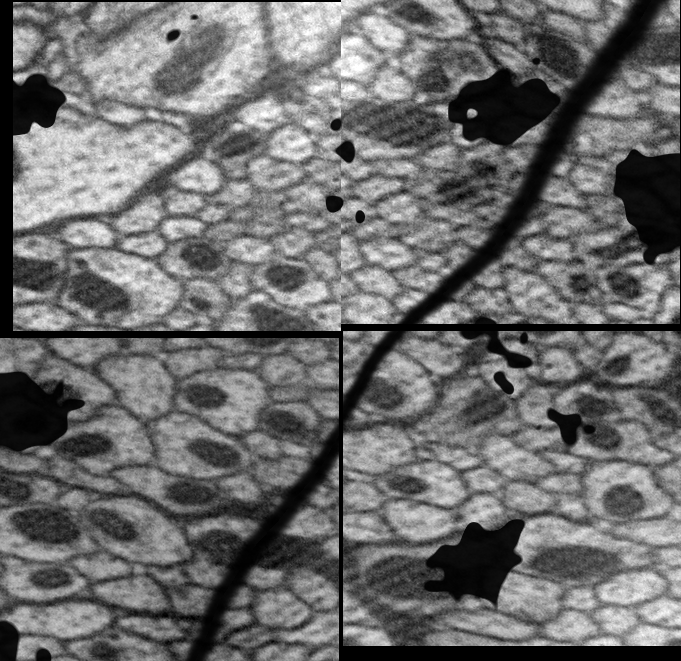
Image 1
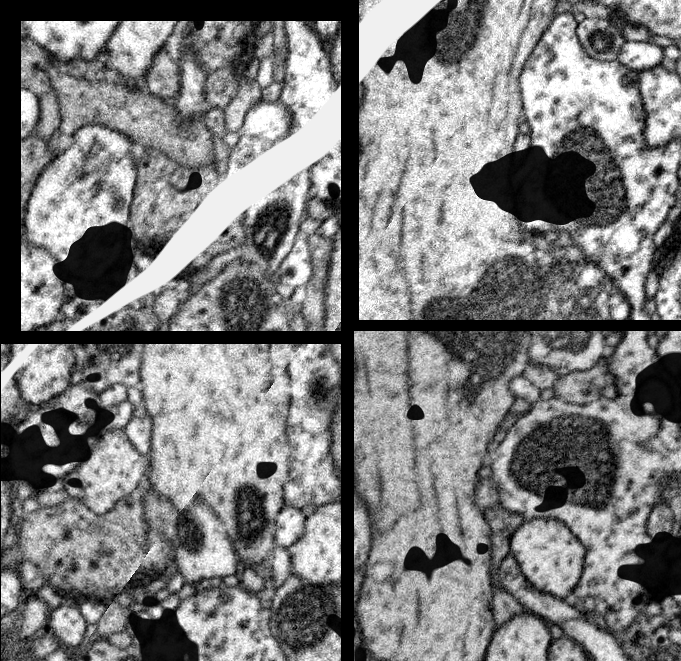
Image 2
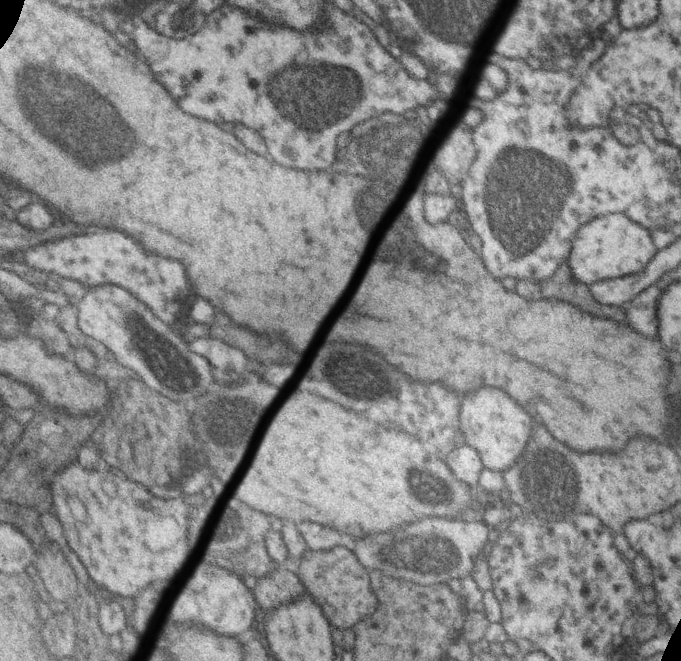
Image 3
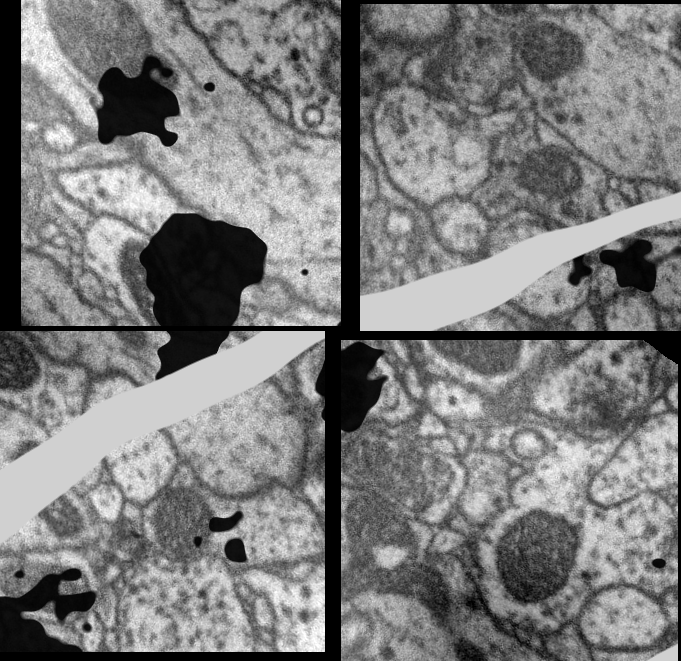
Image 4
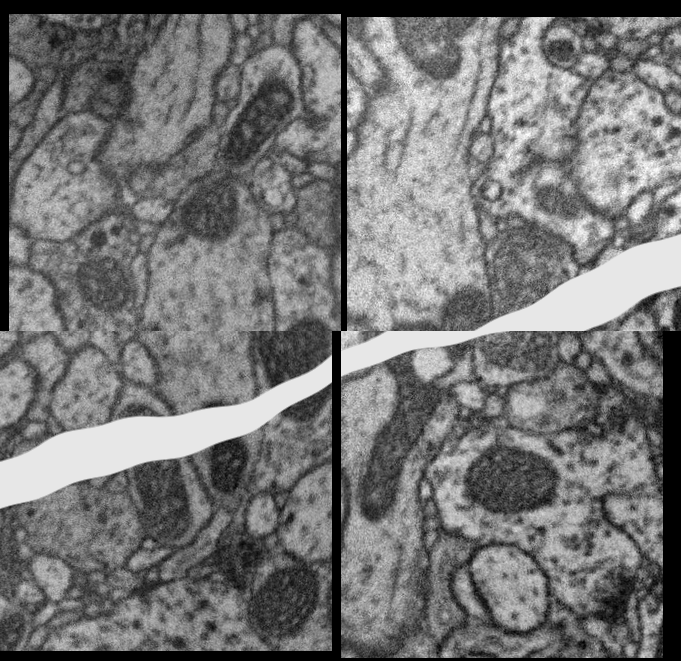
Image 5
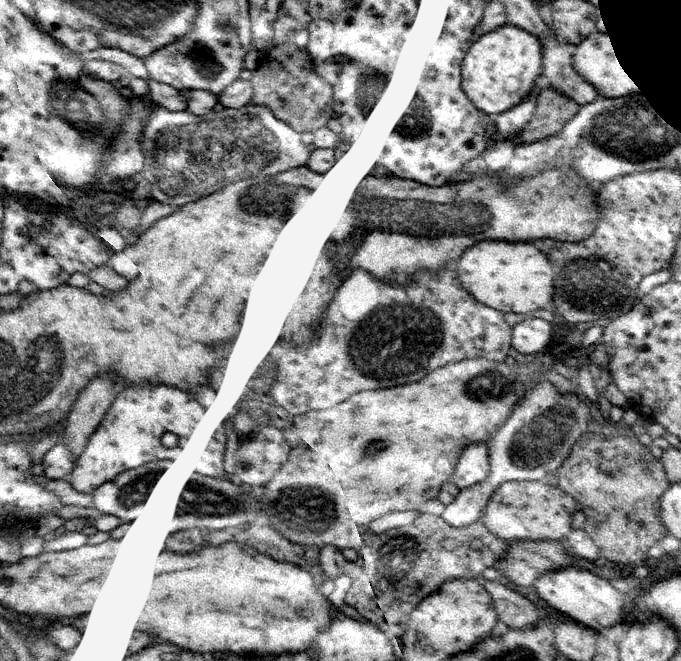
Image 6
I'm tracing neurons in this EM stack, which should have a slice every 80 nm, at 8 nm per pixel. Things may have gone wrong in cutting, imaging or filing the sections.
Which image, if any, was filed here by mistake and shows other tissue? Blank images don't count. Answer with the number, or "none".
1

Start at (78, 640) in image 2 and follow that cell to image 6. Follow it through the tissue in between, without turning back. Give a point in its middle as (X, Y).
(678, 508)

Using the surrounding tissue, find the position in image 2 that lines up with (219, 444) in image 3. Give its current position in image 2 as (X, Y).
(215, 288)

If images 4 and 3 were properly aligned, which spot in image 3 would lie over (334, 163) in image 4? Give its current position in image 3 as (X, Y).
(319, 197)

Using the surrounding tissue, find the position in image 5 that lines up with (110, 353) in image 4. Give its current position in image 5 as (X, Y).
(351, 477)

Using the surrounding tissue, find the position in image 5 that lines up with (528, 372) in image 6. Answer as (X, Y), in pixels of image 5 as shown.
(226, 493)

